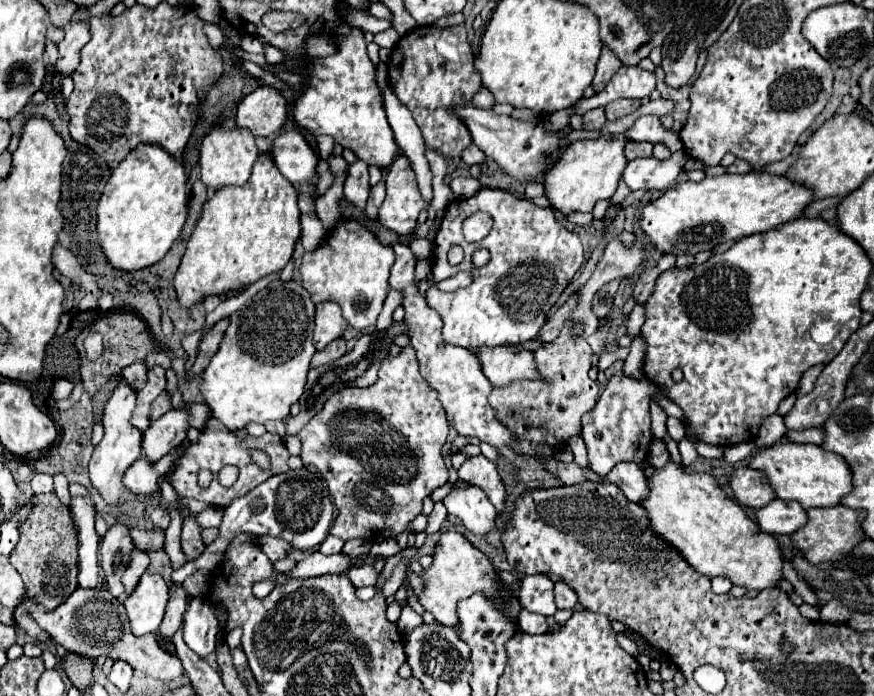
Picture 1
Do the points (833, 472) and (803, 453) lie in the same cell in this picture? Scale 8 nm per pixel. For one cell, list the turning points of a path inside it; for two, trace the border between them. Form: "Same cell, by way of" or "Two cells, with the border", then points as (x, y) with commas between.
Same cell, by way of (817, 460)

